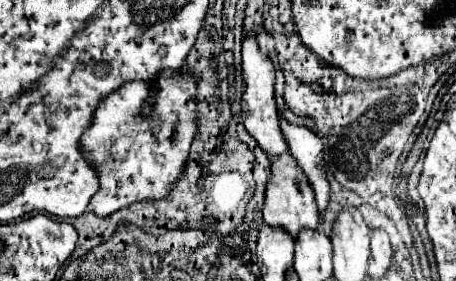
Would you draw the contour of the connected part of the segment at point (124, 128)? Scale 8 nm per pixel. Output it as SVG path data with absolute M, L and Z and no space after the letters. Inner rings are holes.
M166 70L164 78L158 80L160 94L156 94L156 106L148 118L140 114L140 106L150 92L150 86L146 86L144 82L126 82L116 94L110 94L98 104L92 126L82 136L82 146L86 146L84 156L100 170L100 188L90 200L90 208L98 216L106 218L136 200L162 198L168 194L168 186L182 174L190 152L190 142L196 134L196 80L182 72L184 70L180 70L178 74L170 74L170 70Z

